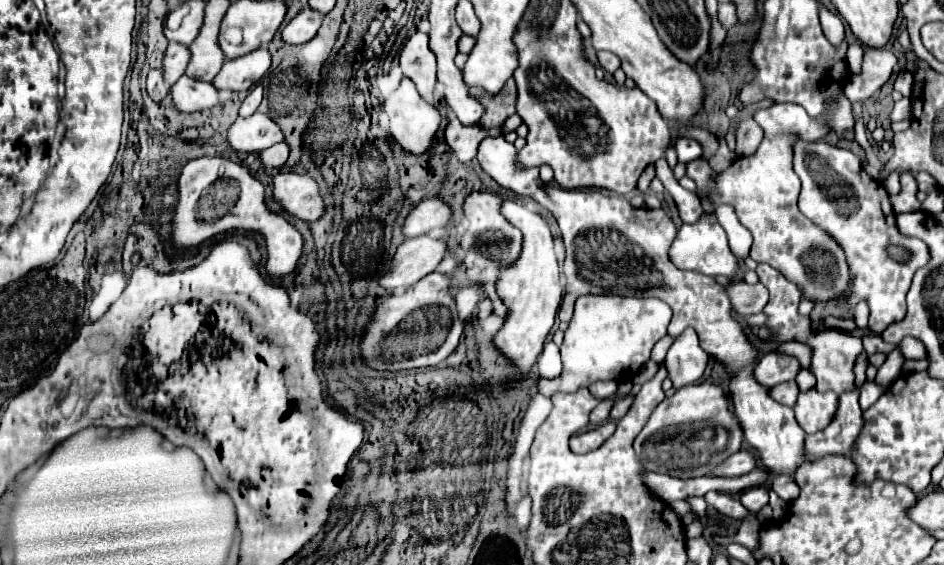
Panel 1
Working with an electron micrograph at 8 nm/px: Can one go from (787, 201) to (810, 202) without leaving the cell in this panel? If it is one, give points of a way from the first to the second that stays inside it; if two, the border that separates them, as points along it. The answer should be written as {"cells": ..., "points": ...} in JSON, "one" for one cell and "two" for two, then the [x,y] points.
{"cells":"two","points":[[793,162],[793,170],[800,178],[802,184],[798,197],[799,210],[811,222],[821,227],[822,231],[826,231],[828,235],[832,236]]}

